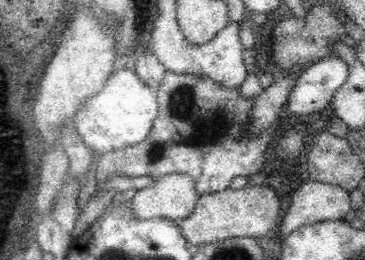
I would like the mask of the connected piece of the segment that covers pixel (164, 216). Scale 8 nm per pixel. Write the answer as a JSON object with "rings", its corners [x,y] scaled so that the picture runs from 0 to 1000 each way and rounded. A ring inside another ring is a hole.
{"rings":[[[430,677],[411,719],[375,731],[364,754],[362,842],[510,846],[542,765],[518,677]]]}

